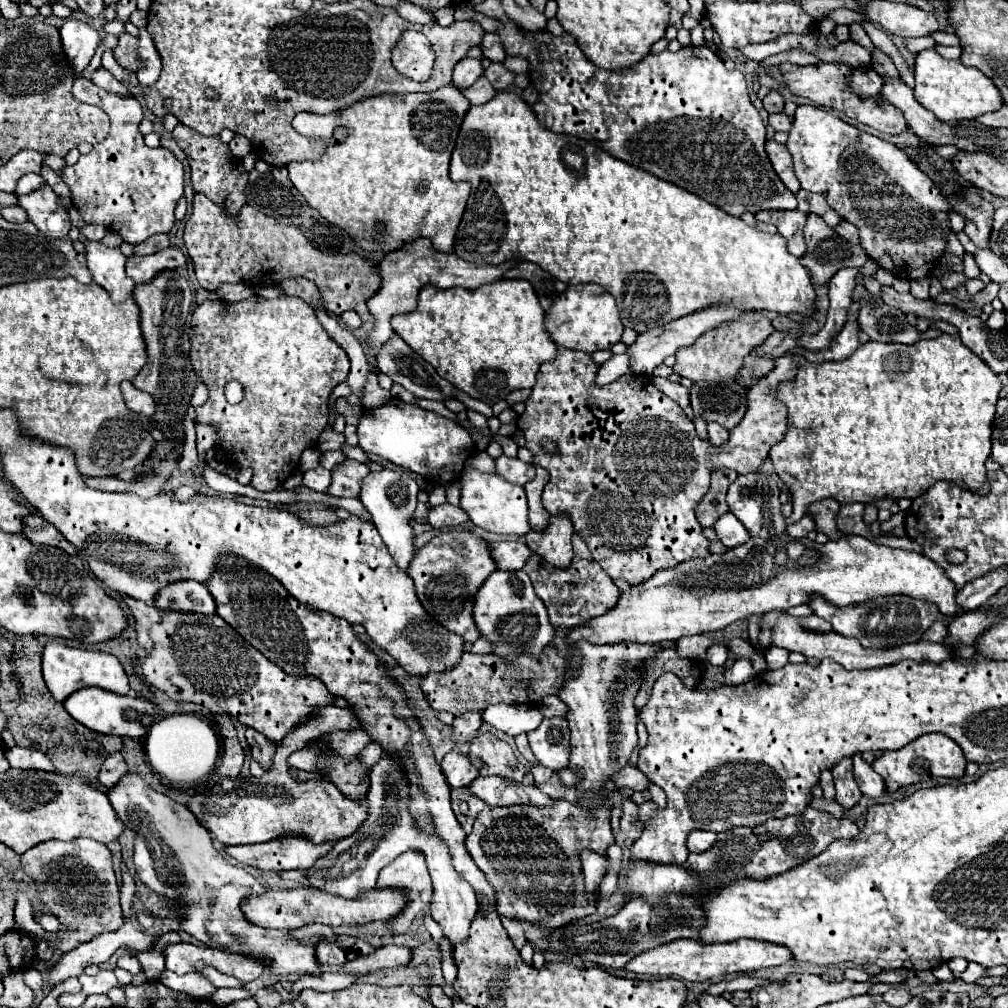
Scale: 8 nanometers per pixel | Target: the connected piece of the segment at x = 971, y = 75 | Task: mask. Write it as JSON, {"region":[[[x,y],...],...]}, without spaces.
{"region":[[[933,48],[915,56],[915,98],[941,120],[973,120],[981,114],[995,112],[1003,106],[995,84],[977,68],[967,68],[959,60],[947,60]]]}

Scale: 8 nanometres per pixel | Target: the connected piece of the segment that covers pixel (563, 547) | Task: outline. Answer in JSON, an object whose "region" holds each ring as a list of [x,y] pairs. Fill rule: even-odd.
{"region":[[[551,516],[547,530],[525,534],[527,546],[555,568],[567,568],[573,560],[573,526],[565,516]]]}

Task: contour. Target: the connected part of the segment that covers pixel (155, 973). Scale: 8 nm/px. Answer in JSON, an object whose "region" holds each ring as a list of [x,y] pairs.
{"region":[[[165,932],[165,934],[157,936],[155,944],[149,950],[137,954],[137,960],[141,962],[147,980],[159,980],[159,976],[163,972],[163,962],[165,962],[165,954],[163,952],[165,952],[165,948],[169,944],[177,944],[177,942],[181,942],[177,932]]]}

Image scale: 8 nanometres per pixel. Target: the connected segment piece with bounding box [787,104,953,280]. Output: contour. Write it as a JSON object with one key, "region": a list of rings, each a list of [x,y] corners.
{"region":[[[811,104],[797,108],[793,128],[789,130],[787,148],[793,156],[795,176],[801,182],[801,188],[807,192],[825,194],[827,204],[843,220],[857,226],[861,246],[869,258],[903,280],[923,280],[931,276],[937,262],[945,256],[945,236],[951,234],[949,212],[953,208],[949,206],[949,202],[945,202],[941,190],[937,190],[937,184],[925,172],[921,172],[921,168],[901,148],[877,136],[861,132],[859,128],[839,120],[831,112],[825,112],[823,108]]]}

